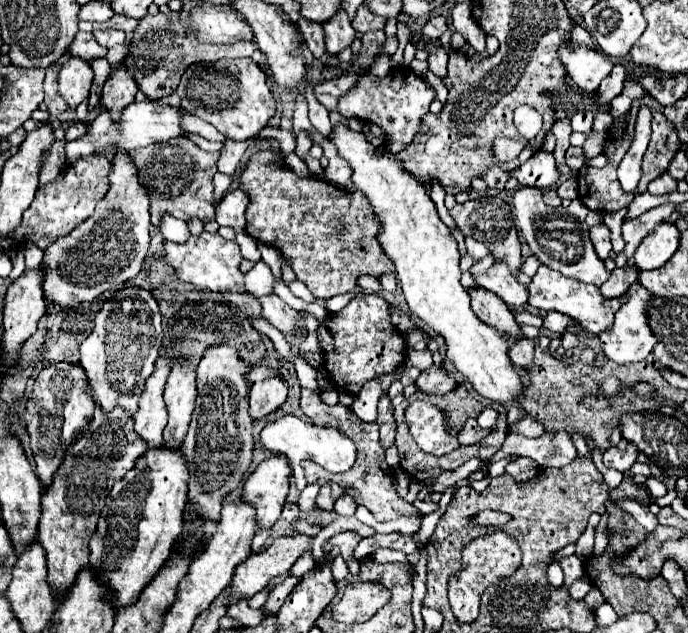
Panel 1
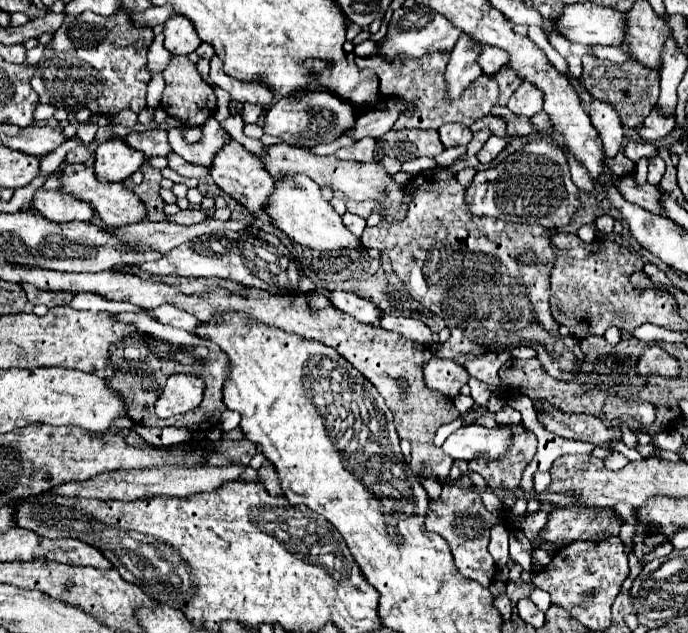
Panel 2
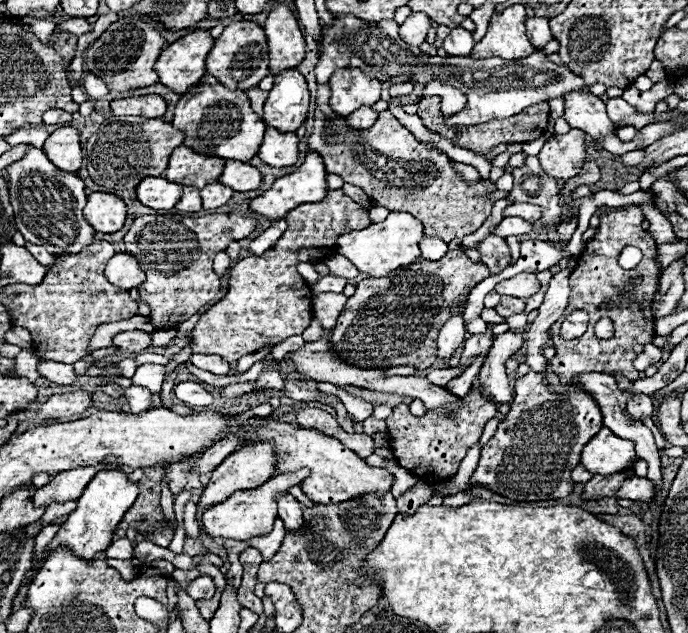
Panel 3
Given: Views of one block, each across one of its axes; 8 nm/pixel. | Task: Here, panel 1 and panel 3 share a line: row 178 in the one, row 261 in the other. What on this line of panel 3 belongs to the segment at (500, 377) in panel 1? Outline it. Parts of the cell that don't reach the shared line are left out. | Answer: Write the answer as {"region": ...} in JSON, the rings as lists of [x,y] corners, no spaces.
{"region":[[[390,212],[384,222],[372,224],[364,230],[342,234],[338,238],[338,254],[352,260],[360,272],[368,276],[388,276],[400,266],[410,266],[420,258],[420,240],[424,236],[424,226],[408,212]]]}

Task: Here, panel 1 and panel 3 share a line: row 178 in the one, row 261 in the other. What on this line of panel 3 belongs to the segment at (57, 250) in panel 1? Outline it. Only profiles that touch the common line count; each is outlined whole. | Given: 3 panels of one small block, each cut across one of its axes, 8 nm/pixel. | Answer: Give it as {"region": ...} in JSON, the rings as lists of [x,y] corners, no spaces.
{"region":[[[122,252],[122,254],[116,254],[108,262],[106,278],[116,286],[132,290],[132,288],[138,288],[144,282],[146,274],[144,274],[144,270],[140,268],[140,264],[138,264],[138,260],[134,256]]]}

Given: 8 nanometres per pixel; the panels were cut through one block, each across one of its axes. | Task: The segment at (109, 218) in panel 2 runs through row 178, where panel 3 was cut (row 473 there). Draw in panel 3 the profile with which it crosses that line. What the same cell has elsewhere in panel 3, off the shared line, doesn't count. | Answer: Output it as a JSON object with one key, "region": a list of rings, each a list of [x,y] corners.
{"region":[[[98,464],[98,466],[86,466],[86,468],[74,468],[60,472],[52,482],[38,488],[34,494],[34,504],[52,504],[52,502],[68,502],[78,500],[84,492],[84,488],[90,484],[90,480],[102,472],[102,470],[118,470],[120,464]]]}

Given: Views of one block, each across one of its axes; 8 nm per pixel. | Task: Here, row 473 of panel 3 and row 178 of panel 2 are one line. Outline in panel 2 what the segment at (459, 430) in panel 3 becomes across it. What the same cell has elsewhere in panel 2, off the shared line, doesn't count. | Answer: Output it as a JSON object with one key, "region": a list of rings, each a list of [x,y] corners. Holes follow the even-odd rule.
{"region":[[[432,168],[432,170],[426,170],[426,172],[420,172],[418,176],[414,176],[406,186],[406,194],[410,196],[410,202],[408,202],[408,212],[406,212],[406,218],[402,222],[390,222],[390,220],[382,220],[378,226],[366,226],[364,232],[362,232],[362,244],[368,244],[368,246],[376,246],[382,254],[386,252],[388,258],[390,258],[390,264],[394,268],[394,272],[400,276],[400,280],[404,282],[406,290],[410,292],[410,296],[414,300],[418,300],[420,304],[424,306],[432,306],[434,314],[438,314],[446,326],[450,328],[452,336],[448,342],[444,344],[434,344],[434,354],[438,358],[456,358],[458,354],[484,354],[488,350],[492,352],[504,352],[504,350],[512,350],[516,346],[532,346],[536,352],[538,352],[538,360],[542,362],[542,368],[552,376],[552,378],[558,378],[558,380],[570,380],[574,378],[574,374],[578,372],[578,362],[582,362],[582,350],[578,346],[578,340],[572,338],[572,336],[566,336],[562,338],[560,332],[558,332],[558,324],[554,322],[552,314],[550,314],[550,306],[548,306],[548,278],[550,278],[550,270],[554,266],[554,260],[556,260],[556,254],[554,254],[554,248],[552,248],[552,238],[550,238],[550,230],[544,228],[544,226],[514,226],[514,224],[508,224],[508,222],[502,222],[502,220],[496,220],[496,222],[472,222],[472,214],[464,202],[464,192],[466,188],[456,180],[456,174],[452,172],[452,168]],[[524,252],[534,252],[536,256],[536,262],[534,264],[520,264],[518,258],[520,254]]]}

